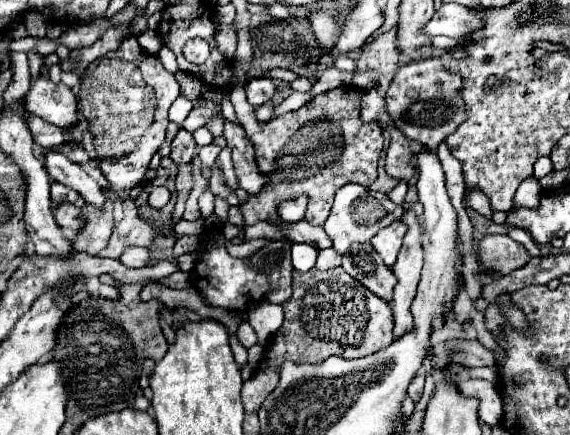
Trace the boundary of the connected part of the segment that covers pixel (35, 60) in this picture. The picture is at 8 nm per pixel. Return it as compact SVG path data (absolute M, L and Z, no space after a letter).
M28 53L28 65L30 65L30 79L32 81L36 81L38 77L40 77L40 67L42 67L42 63L44 63L44 59L42 59L42 55L38 55L38 53Z

